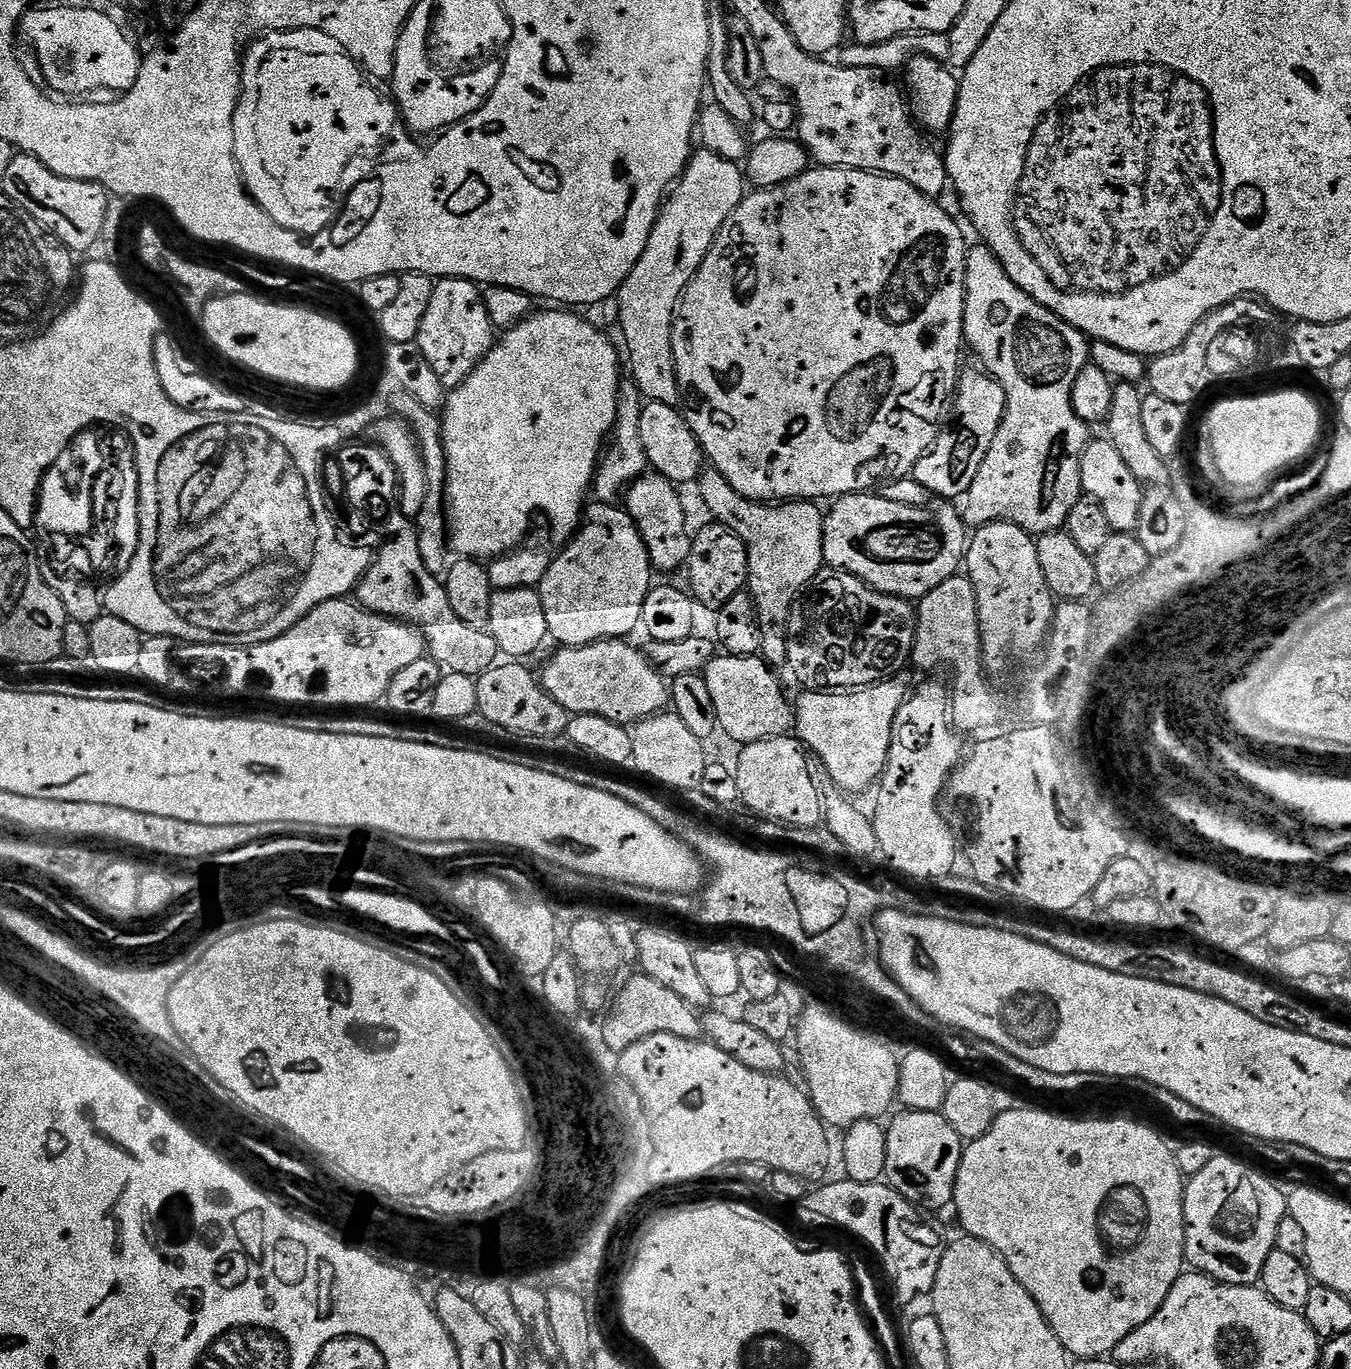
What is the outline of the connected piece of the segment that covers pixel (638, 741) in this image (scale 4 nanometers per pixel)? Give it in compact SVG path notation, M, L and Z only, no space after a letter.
M665 710L654 716L647 716L631 729L631 767L636 767L644 776L665 784L668 788L699 789L704 767L710 762L704 757L705 741L694 738L694 734L678 718L676 713Z

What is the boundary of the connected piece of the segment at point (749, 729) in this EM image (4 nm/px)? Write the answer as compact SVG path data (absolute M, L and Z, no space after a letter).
M717 654L703 670L706 690L714 702L714 714L718 714L718 728L725 732L736 746L762 742L766 738L786 736L794 728L794 704L784 693L773 665L759 655L729 656Z

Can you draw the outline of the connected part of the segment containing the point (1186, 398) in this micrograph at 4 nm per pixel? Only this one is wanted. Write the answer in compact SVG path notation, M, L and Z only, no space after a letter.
M1222 307L1209 312L1206 318L1202 318L1198 322L1198 326L1194 326L1194 330L1190 330L1190 334L1184 339L1182 346L1178 346L1172 352L1155 357L1149 363L1146 384L1152 387L1149 388L1151 395L1167 398L1170 402L1192 406L1192 403L1207 390L1208 383L1213 383L1214 380L1210 368L1207 366L1207 354L1214 338L1230 327L1228 311L1227 307Z

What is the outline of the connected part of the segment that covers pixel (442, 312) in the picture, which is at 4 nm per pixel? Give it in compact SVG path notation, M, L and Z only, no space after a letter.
M440 278L433 283L430 307L422 318L416 344L446 389L457 388L483 362L497 339L481 285L459 278Z

